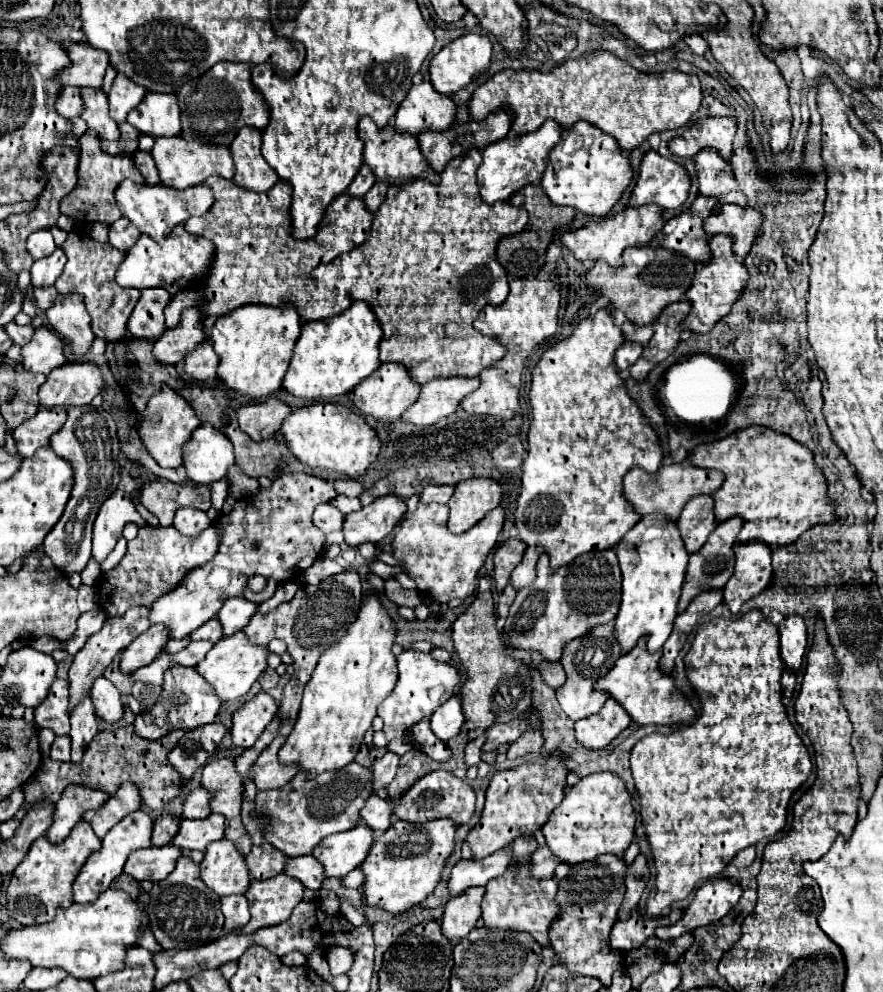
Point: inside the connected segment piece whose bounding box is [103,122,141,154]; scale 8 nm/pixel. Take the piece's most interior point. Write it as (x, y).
(129, 142)

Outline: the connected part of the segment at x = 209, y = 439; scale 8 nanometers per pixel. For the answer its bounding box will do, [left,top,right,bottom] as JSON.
[183,424,233,484]

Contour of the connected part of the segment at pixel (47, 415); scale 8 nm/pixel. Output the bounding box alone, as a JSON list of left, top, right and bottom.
[13,408,67,458]

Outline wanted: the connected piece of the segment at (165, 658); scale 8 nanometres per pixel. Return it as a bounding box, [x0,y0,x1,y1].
[131,652,175,684]

